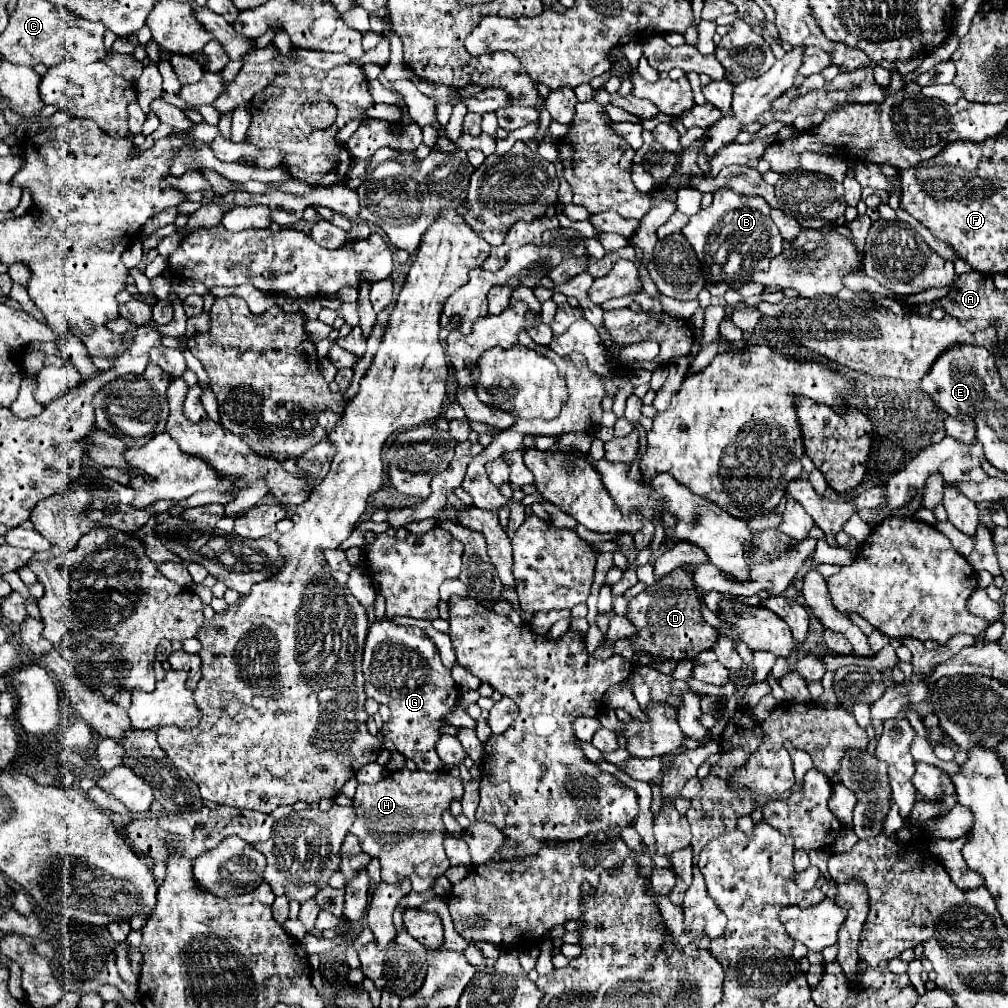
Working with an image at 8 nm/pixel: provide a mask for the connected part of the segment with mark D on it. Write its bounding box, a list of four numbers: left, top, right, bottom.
[627,567,717,661]

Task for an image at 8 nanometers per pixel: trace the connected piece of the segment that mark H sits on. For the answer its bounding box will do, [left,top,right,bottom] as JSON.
[351,769,465,891]

